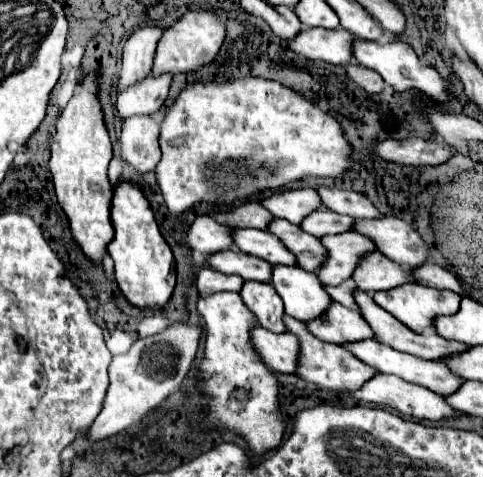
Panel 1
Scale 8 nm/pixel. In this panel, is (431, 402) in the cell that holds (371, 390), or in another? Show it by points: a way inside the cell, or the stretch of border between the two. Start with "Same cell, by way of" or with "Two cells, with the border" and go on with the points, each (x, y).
Same cell, by way of (401, 392)

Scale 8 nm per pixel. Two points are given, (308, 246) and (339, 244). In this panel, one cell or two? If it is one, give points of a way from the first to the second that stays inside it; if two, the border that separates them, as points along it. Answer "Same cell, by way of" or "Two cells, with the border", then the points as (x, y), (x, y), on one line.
Two cells, with the border (315, 272), (315, 270), (318, 270), (319, 266), (322, 265), (322, 263), (325, 261), (327, 255), (324, 246), (320, 243), (319, 238)

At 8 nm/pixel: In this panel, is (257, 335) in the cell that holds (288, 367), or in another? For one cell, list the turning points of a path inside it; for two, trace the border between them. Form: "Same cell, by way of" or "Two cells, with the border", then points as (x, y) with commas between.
Same cell, by way of (282, 366)

